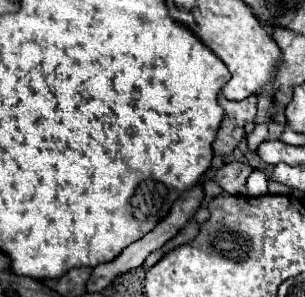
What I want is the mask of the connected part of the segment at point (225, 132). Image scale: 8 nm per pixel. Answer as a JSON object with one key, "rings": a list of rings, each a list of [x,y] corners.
{"rings":[[[222,95],[218,97],[220,107],[224,109],[224,117],[214,141],[214,155],[230,155],[232,149],[242,141],[244,125],[248,121],[254,121],[256,117],[256,95],[250,95],[242,101],[230,101]]]}

